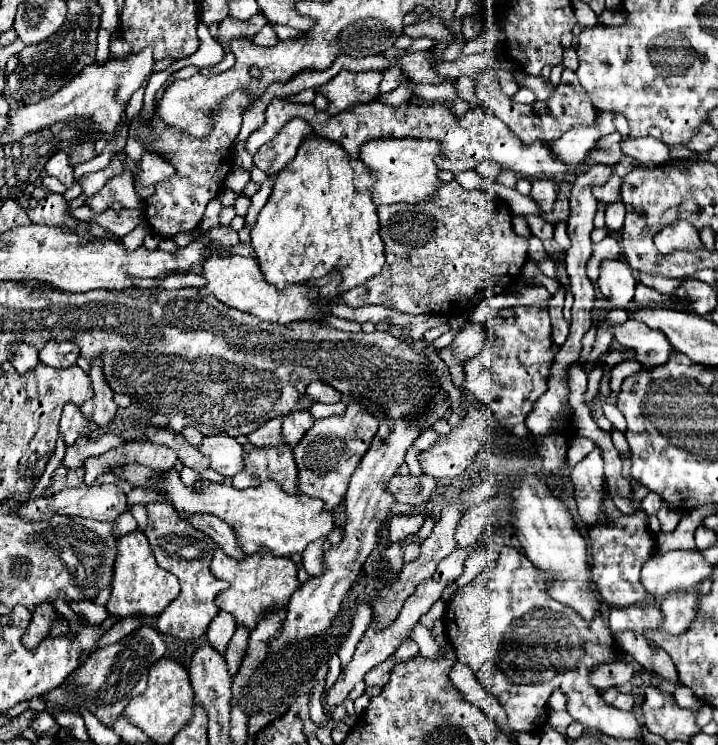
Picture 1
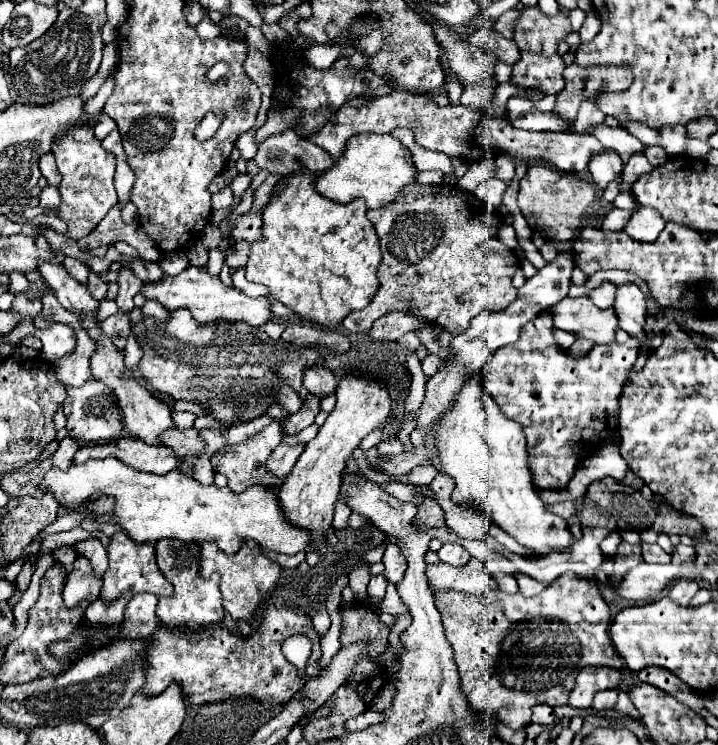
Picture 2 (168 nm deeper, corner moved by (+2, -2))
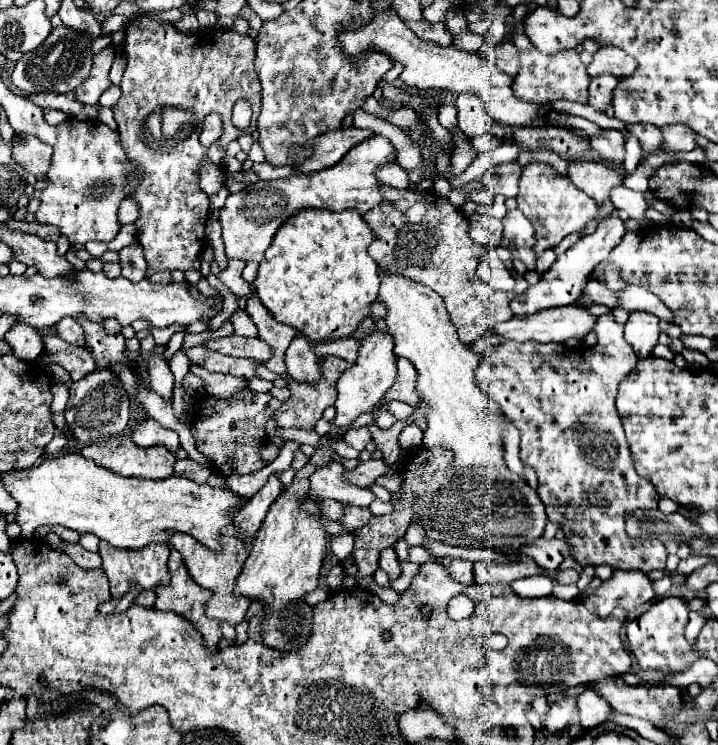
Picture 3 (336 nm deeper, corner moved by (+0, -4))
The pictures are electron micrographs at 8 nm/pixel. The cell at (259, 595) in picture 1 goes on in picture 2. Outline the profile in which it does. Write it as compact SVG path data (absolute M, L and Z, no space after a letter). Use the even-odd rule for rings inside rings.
M244 540L236 554L224 554L212 542L200 542L200 576L208 578L214 572L220 574L220 592L222 592L222 600L224 600L222 602L224 610L236 622L238 620L250 622L254 610L260 604L264 604L264 598L268 596L268 592L272 592L276 588L276 584L280 582L284 568L278 566L276 562L268 560L254 540Z

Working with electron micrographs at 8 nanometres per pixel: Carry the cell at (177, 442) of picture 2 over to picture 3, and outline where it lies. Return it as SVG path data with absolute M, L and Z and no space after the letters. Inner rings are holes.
M146 418L144 422L140 422L140 424L134 428L132 440L134 440L138 446L142 446L142 448L162 444L162 446L166 446L172 454L176 454L176 452L180 450L178 432L162 426L162 424L156 422L154 418Z

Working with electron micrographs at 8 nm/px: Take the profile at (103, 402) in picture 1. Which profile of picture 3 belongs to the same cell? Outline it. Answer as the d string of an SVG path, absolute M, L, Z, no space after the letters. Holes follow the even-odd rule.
M132 242L130 246L122 248L118 254L120 254L122 276L130 278L132 282L144 280L144 276L146 276L146 260L142 256L142 246L138 242Z

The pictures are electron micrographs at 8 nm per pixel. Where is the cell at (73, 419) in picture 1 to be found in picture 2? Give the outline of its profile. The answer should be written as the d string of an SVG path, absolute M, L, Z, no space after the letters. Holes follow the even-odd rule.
M90 378L84 386L80 388L68 388L68 398L64 400L64 414L68 418L68 436L74 438L74 440L80 440L84 444L92 444L92 442L110 442L114 438L120 436L122 428L124 428L124 422L122 422L122 414L120 414L120 408L118 408L118 400L116 400L116 394L100 384L98 380Z

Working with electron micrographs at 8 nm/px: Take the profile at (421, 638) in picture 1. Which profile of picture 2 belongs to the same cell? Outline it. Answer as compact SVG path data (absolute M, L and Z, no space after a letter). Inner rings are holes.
M389 582L386 588L385 598L382 601L381 611L394 617L410 615L407 606L401 601L396 585Z

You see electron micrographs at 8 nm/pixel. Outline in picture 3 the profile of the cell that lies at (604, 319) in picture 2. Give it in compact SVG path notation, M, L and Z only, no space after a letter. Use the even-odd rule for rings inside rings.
M558 306L554 310L540 310L536 314L532 314L530 318L512 318L504 324L496 324L494 328L488 330L488 334L496 334L508 340L516 340L516 342L524 342L524 340L534 340L534 342L566 342L570 338L574 340L582 340L596 324L596 316L592 316L588 310L580 308L580 306Z

